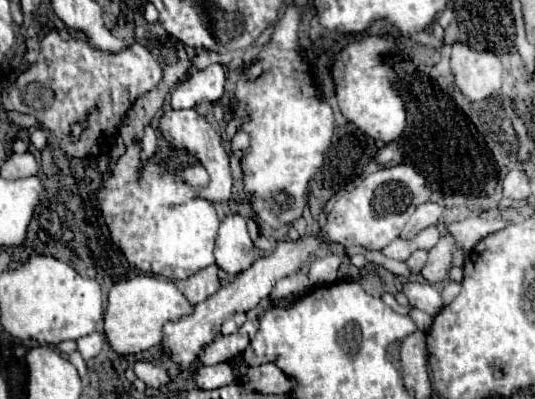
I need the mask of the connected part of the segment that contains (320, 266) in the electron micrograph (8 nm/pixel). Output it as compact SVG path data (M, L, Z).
M327 255L327 257L319 257L311 263L309 267L309 281L313 285L329 285L337 281L337 269L339 263L343 263L345 259L339 259L337 255Z

